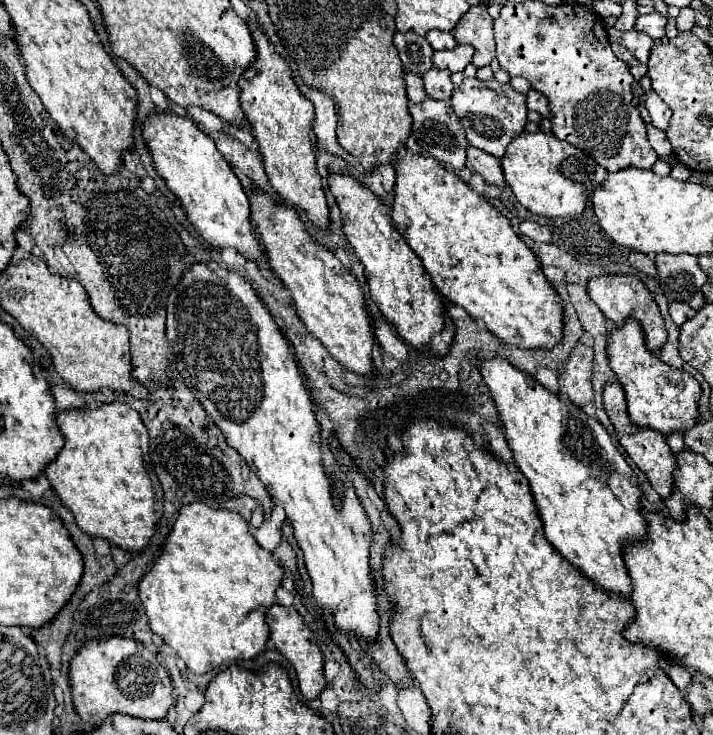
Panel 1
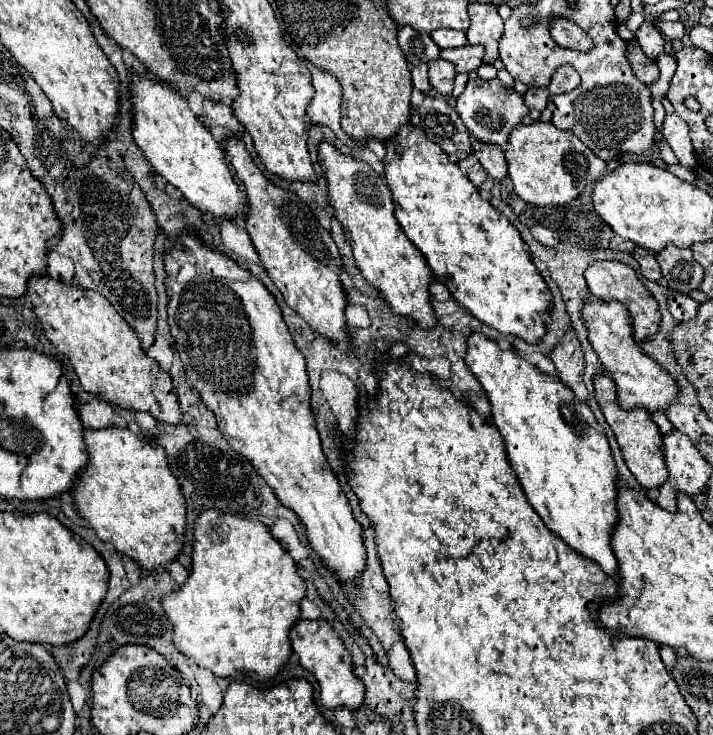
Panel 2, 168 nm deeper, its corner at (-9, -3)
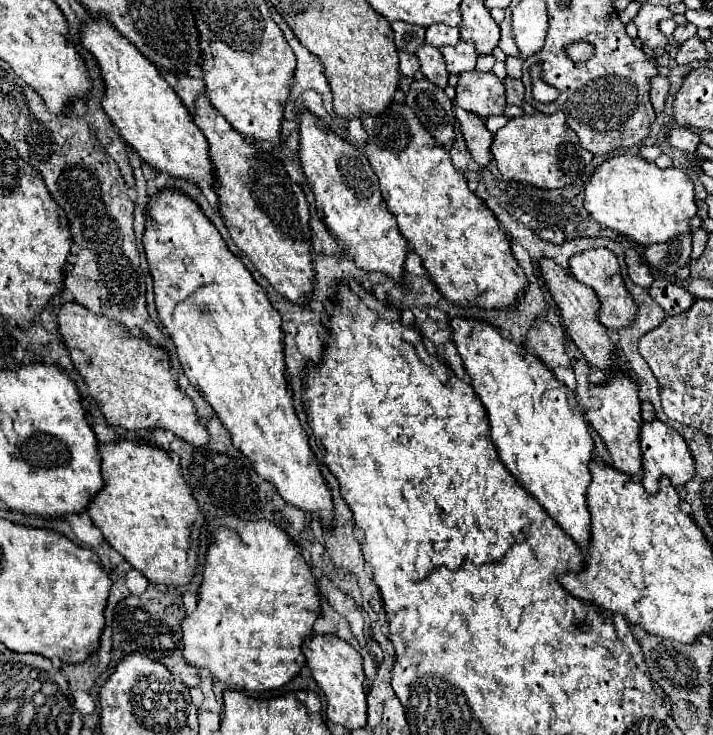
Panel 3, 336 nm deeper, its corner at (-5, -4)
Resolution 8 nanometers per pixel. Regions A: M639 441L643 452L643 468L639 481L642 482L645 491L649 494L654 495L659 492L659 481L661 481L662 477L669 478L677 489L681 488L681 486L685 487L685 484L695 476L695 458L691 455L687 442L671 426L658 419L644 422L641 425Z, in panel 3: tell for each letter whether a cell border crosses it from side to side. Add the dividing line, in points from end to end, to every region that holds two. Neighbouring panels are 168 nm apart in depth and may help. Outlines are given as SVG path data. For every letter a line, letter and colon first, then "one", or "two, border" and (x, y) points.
A: one

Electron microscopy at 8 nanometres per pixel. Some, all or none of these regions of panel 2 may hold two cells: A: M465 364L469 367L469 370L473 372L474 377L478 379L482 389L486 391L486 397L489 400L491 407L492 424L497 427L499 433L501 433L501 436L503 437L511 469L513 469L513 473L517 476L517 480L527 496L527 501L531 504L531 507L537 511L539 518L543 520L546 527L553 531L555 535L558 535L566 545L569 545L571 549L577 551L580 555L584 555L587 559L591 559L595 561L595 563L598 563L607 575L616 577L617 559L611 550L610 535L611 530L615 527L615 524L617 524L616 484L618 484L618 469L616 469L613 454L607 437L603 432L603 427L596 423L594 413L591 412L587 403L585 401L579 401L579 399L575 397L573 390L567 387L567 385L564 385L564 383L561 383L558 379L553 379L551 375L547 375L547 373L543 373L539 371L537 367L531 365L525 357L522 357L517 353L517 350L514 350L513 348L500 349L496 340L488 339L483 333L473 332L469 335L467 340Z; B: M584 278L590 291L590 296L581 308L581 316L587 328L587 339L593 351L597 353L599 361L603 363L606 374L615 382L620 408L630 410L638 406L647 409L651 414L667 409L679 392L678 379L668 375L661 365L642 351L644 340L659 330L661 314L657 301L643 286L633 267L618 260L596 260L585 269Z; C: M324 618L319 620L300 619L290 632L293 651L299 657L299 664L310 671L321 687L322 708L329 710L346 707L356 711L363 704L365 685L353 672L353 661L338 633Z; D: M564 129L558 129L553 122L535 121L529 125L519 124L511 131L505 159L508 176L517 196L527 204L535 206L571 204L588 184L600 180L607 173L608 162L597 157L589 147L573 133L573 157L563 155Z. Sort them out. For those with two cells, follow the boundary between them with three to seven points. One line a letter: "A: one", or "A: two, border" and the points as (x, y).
A: one
B: two, border (590, 296), (600, 300), (618, 300), (622, 303), (631, 319), (632, 338), (641, 346)
C: one
D: one

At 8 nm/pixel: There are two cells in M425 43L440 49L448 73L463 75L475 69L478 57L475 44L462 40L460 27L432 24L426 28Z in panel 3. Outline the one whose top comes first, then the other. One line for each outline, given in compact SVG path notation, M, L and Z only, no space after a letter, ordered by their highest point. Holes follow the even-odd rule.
M432 24L432 26L426 28L425 43L434 46L434 48L441 49L441 46L457 46L461 39L460 27Z
M461 39L457 46L441 46L440 52L448 73L463 75L464 72L475 69L478 55L475 44L471 41Z

